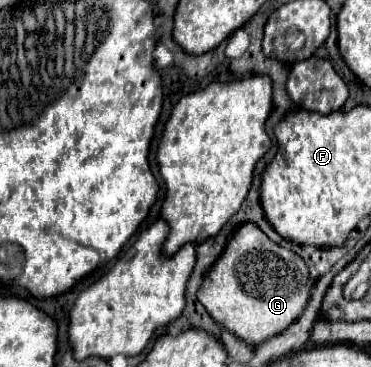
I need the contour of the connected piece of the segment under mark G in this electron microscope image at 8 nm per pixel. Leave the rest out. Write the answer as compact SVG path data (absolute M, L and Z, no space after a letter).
M243 223L203 277L197 299L219 325L257 347L297 321L309 301L309 289L311 281L303 259L295 251L273 243L255 223Z

